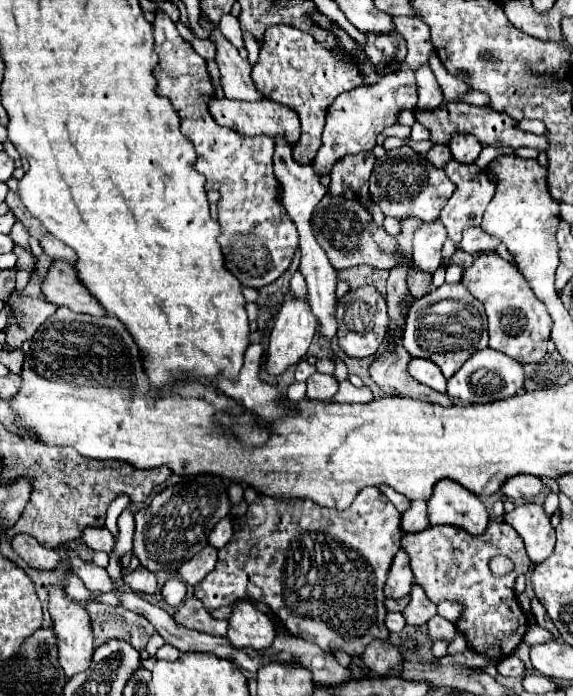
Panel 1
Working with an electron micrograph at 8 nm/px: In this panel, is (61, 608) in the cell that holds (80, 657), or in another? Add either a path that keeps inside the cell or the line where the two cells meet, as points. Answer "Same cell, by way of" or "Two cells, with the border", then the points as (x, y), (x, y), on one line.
Same cell, by way of (78, 647)

